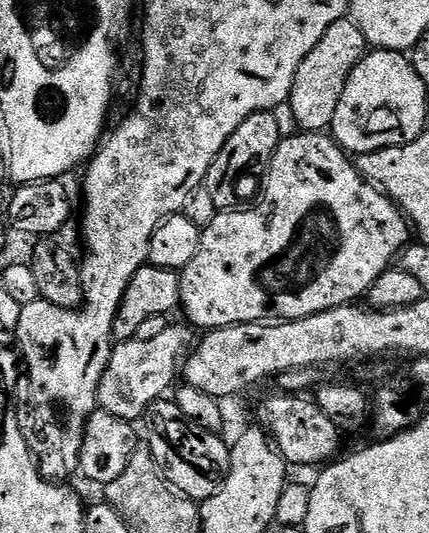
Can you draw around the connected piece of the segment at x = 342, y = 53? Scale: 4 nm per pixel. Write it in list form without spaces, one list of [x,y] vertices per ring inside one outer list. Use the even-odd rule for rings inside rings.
[[[343,18],[328,26],[324,38],[320,38],[308,58],[300,62],[300,70],[296,70],[296,78],[292,82],[288,109],[301,131],[325,133],[329,129],[332,118],[336,118],[336,106],[340,106],[340,94],[344,94],[344,86],[352,70],[356,70],[367,51],[364,34],[353,19]]]

